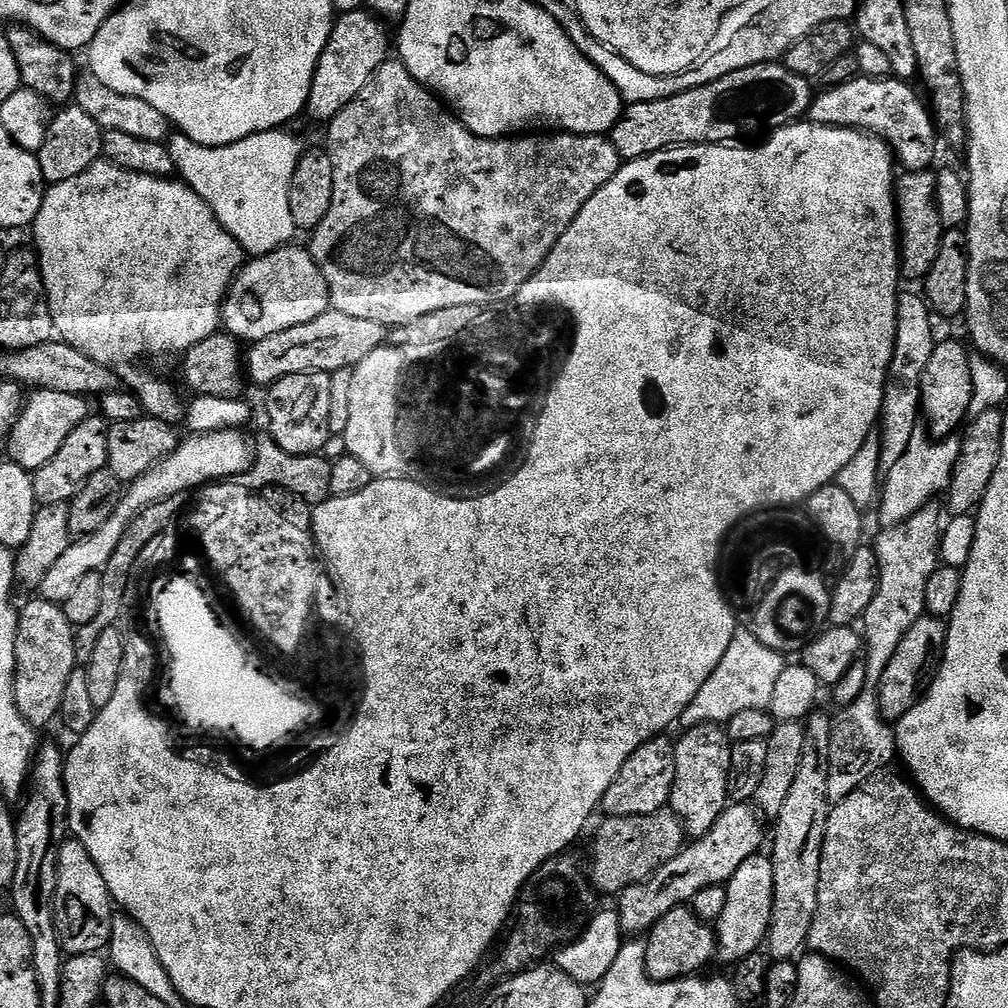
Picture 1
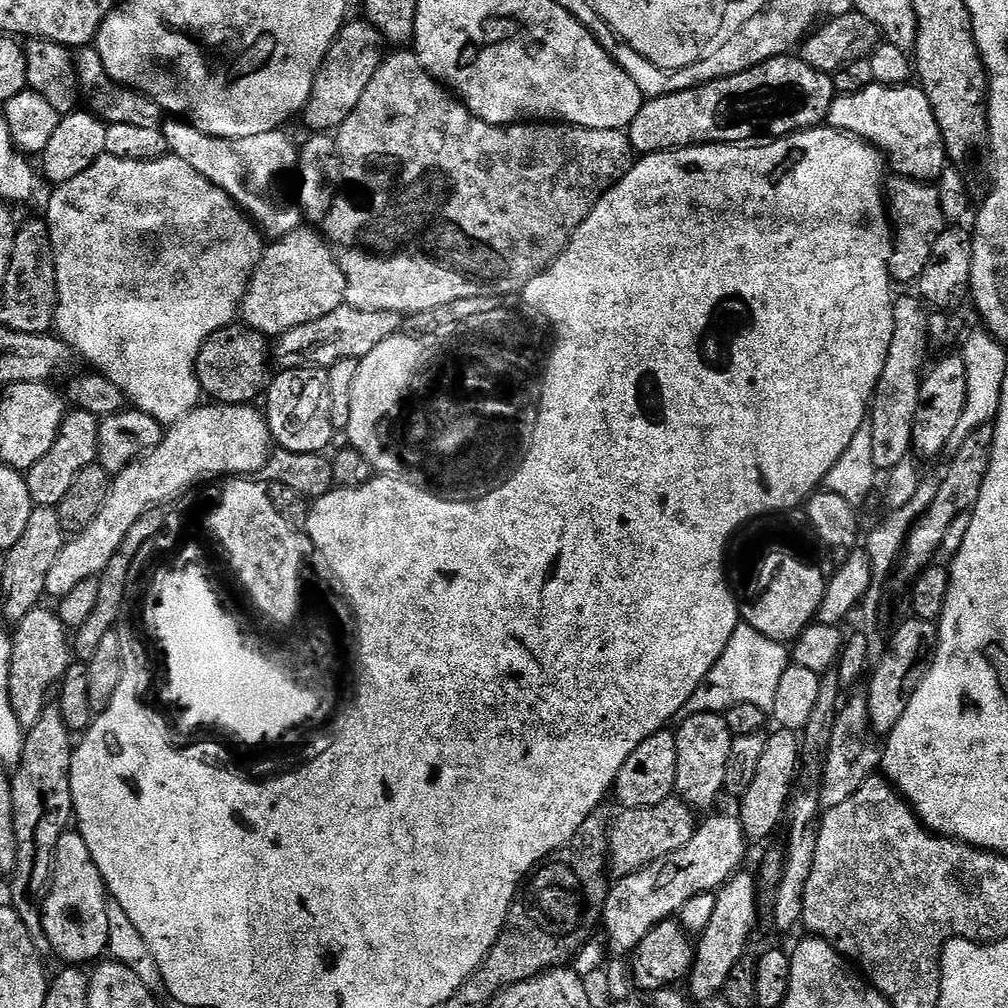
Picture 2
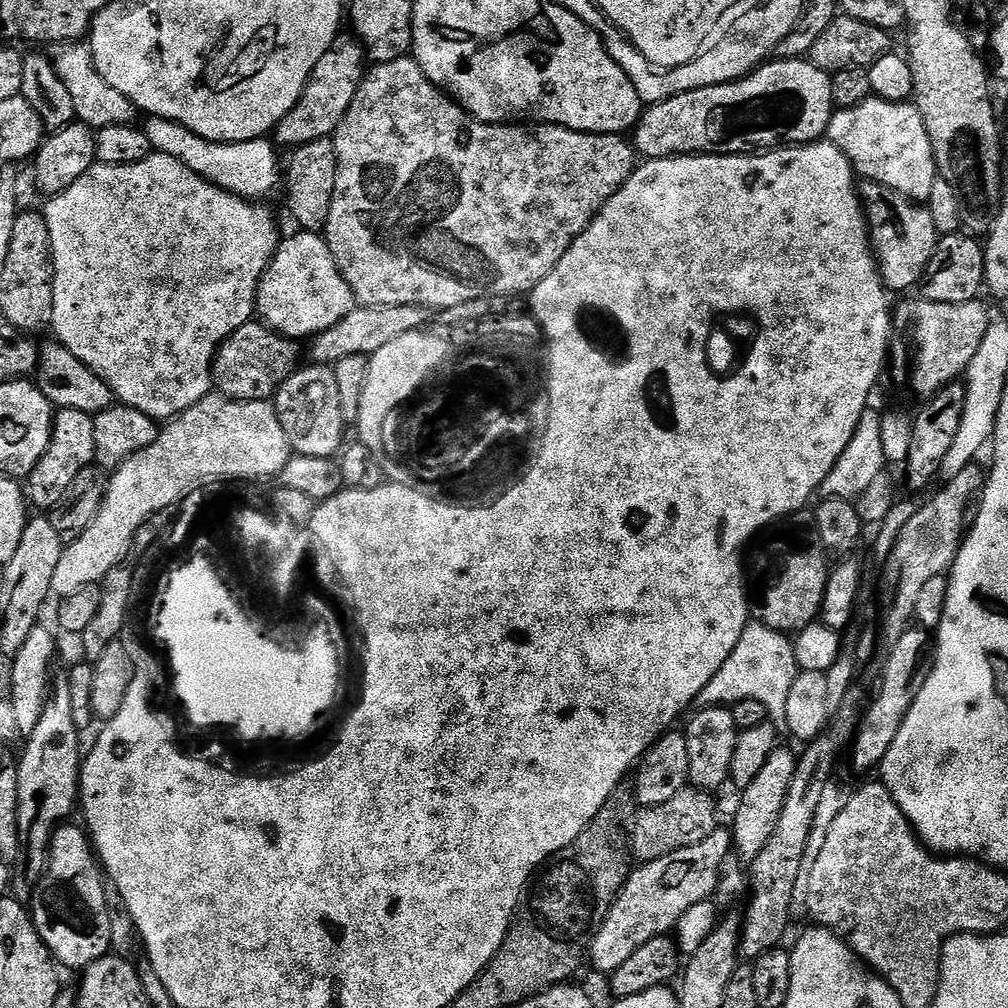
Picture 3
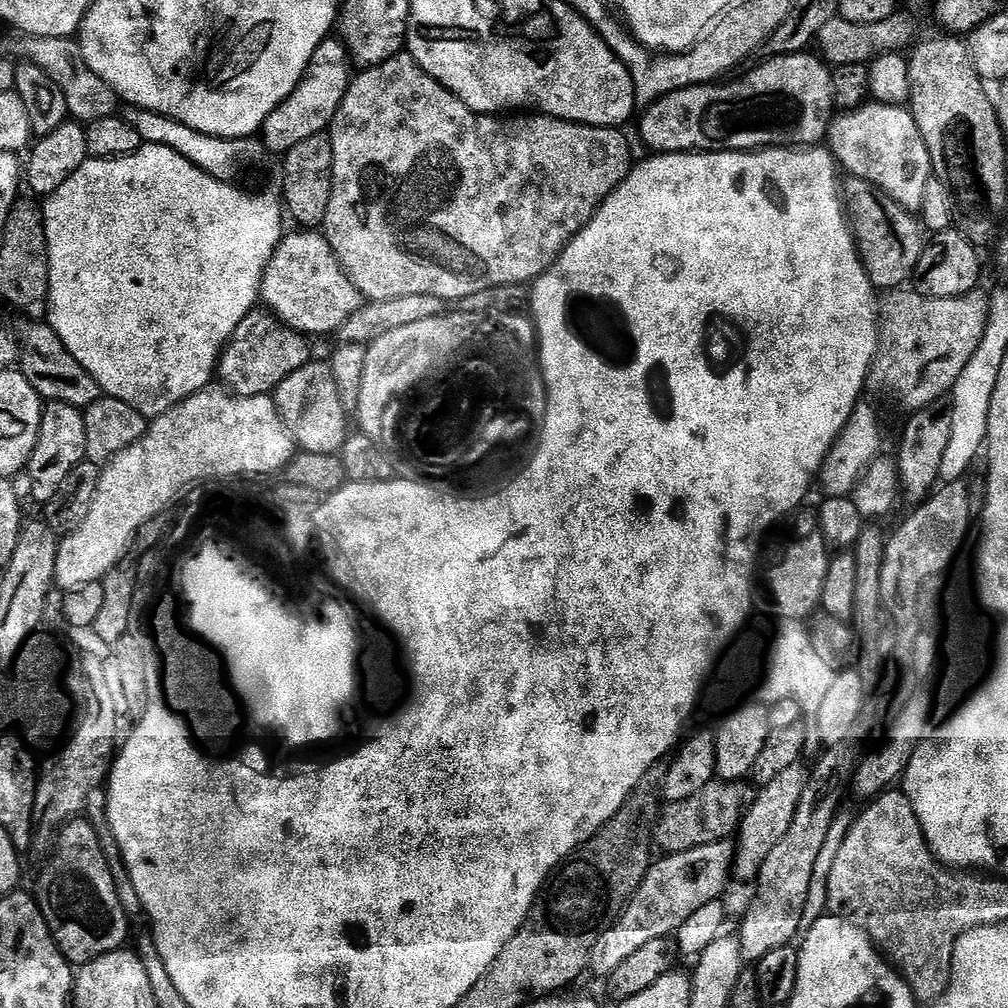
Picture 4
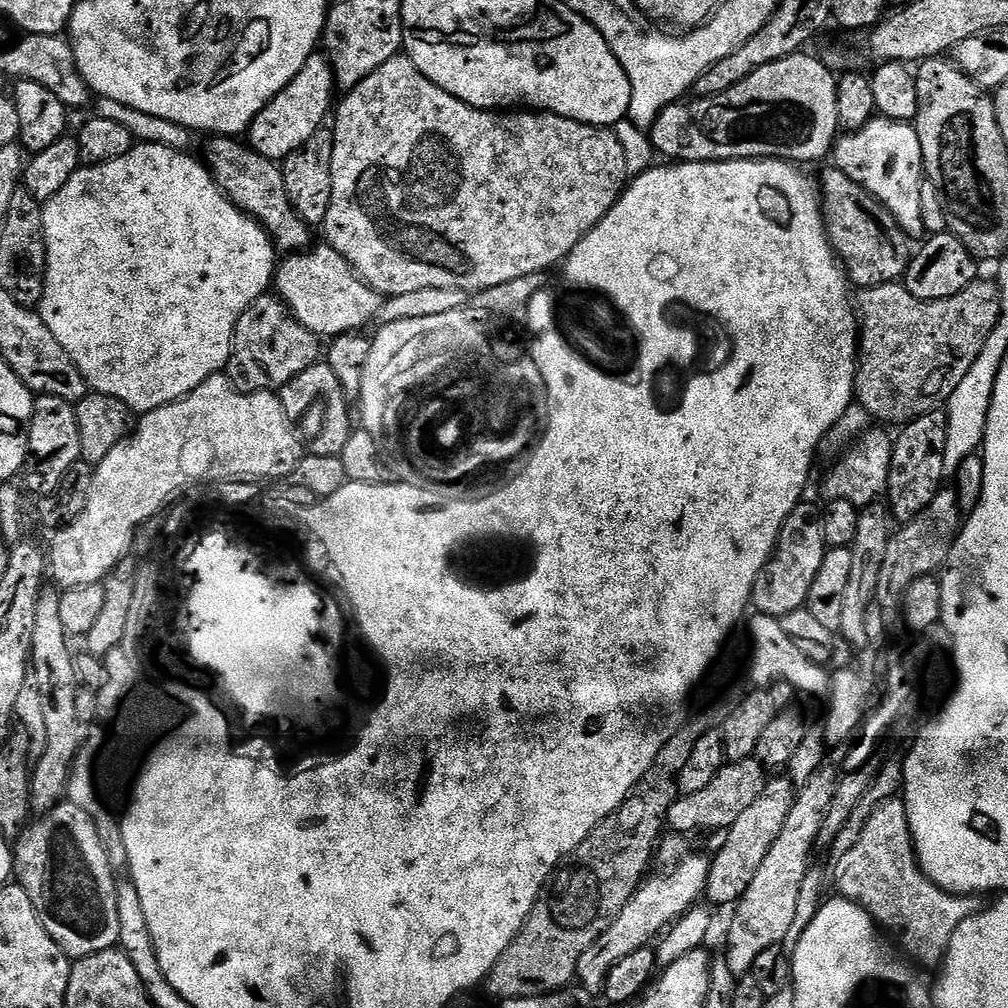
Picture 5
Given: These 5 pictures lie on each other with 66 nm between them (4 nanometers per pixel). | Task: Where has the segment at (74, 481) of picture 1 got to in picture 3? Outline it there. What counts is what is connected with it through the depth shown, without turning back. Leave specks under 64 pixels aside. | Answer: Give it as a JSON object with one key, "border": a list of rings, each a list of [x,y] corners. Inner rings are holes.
{"border":[[[56,408],[46,450],[26,477],[27,503],[36,510],[52,508],[62,498],[66,486],[70,486],[71,479],[83,468],[93,467],[95,458],[92,416],[82,410]]]}

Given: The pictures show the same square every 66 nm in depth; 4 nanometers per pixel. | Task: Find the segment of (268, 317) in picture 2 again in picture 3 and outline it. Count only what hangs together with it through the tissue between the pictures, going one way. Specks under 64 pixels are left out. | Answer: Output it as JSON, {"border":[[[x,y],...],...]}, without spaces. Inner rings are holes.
{"border":[[[303,230],[297,233],[297,236],[292,236],[289,240],[288,237],[281,239],[268,264],[268,269],[256,287],[256,312],[259,319],[293,342],[300,342],[303,336],[311,338],[317,336],[322,330],[328,330],[330,326],[334,326],[334,322],[340,322],[342,318],[346,318],[346,314],[350,314],[358,304],[346,278],[334,262],[323,235]]]}

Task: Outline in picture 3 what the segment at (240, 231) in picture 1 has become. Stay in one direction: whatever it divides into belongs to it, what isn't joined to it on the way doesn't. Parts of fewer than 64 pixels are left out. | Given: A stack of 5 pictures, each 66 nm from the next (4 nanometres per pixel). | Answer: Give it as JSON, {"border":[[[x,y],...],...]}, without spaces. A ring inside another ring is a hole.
{"border":[[[149,115],[142,130],[153,150],[173,156],[181,160],[187,168],[194,170],[204,180],[225,188],[244,200],[263,201],[282,180],[282,164],[276,161],[277,149],[267,139],[247,140],[237,144],[216,144],[212,140],[203,140],[198,134],[191,132],[173,120]]]}

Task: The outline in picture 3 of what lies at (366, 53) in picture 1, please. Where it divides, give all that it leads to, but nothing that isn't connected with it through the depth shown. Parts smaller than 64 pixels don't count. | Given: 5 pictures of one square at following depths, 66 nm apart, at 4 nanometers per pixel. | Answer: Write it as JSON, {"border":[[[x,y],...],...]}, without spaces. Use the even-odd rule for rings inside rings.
{"border":[[[337,39],[336,43],[318,58],[300,100],[277,121],[274,127],[277,140],[275,143],[285,144],[285,149],[291,150],[306,142],[329,139],[340,125],[344,111],[352,101],[352,95],[364,79],[364,60],[366,61],[366,53],[355,39]]]}

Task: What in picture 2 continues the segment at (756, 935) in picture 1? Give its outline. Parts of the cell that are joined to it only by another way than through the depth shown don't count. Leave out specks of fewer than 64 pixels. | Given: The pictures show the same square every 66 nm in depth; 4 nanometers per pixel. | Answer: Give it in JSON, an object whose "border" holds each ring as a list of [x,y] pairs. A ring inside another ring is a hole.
{"border":[[[741,870],[726,881],[715,893],[717,902],[714,914],[695,941],[696,957],[692,963],[692,975],[688,977],[687,987],[692,987],[690,996],[693,1001],[708,1000],[711,996],[719,997],[730,978],[730,970],[745,959],[748,939],[756,928],[756,919],[760,916],[760,892],[758,880],[747,870]]]}

